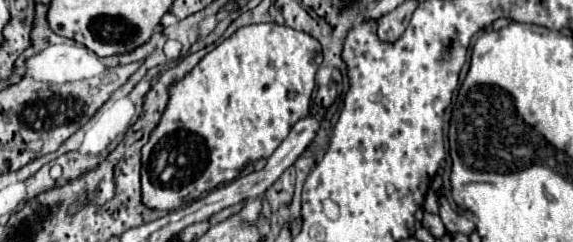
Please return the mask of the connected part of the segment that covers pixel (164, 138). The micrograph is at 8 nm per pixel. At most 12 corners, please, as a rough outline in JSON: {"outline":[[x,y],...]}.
{"outline":[[240,27],[168,87],[142,203],[180,209],[310,113],[322,47]]}

